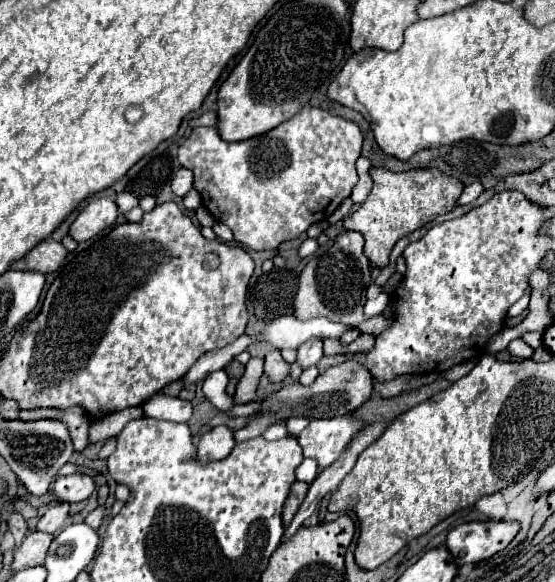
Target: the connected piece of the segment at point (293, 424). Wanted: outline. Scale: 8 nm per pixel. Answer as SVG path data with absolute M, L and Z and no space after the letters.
M293 416L293 418L289 418L287 420L287 430L289 430L289 434L291 436L297 436L305 426L307 426L307 418L301 418L301 416Z

